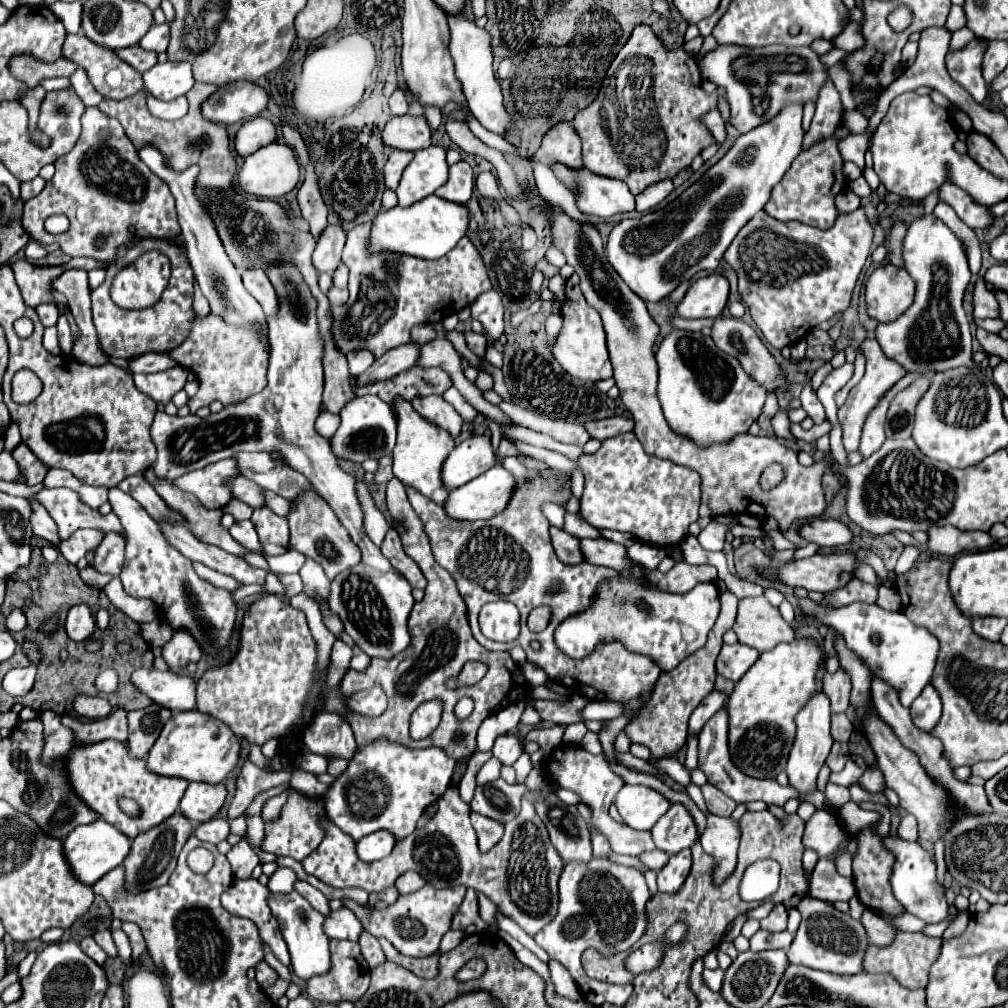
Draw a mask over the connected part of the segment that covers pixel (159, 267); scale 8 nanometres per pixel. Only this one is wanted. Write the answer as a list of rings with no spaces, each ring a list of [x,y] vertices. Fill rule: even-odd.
[[[158,252],[140,256],[132,266],[122,270],[112,284],[112,300],[122,308],[154,306],[170,278],[170,262]]]

